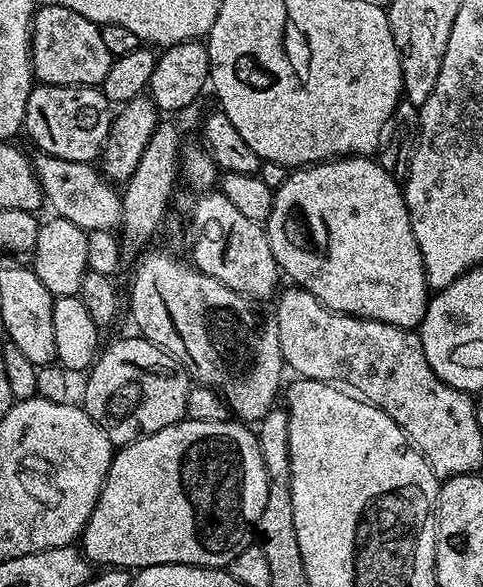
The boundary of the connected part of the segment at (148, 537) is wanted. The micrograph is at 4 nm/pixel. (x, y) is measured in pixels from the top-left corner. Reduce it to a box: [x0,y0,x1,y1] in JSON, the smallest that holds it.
[81,419,267,571]

